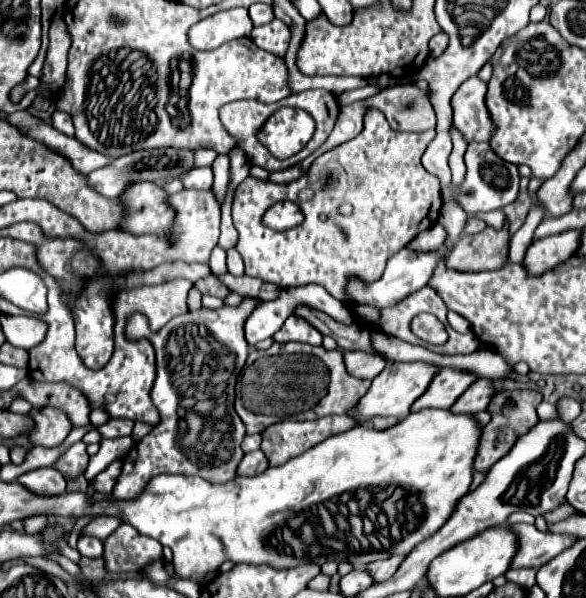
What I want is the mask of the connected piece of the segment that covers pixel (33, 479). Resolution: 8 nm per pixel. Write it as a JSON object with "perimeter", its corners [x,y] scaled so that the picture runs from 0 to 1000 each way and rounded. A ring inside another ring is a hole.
{"perimeter":[[[75,781],[75,784],[58,784],[31,798],[31,808],[41,811],[51,824],[72,828],[72,831],[96,831],[113,821],[113,804],[92,781]]]}

